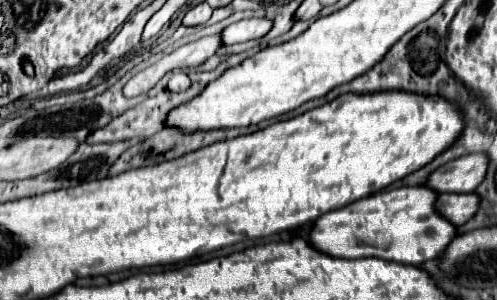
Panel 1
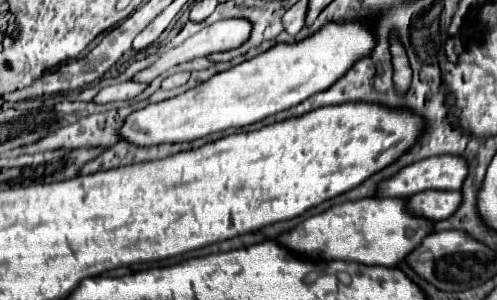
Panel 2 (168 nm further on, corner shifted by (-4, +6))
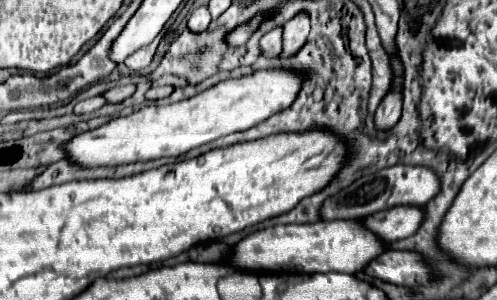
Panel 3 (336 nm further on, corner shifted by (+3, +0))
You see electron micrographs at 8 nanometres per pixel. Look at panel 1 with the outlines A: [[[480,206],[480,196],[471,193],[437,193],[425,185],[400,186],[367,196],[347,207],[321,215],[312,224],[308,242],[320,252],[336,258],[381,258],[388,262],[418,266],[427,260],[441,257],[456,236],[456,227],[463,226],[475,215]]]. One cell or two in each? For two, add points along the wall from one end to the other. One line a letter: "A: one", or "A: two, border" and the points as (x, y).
A: two, border (440, 193), (433, 202), (435, 210), (455, 227)

